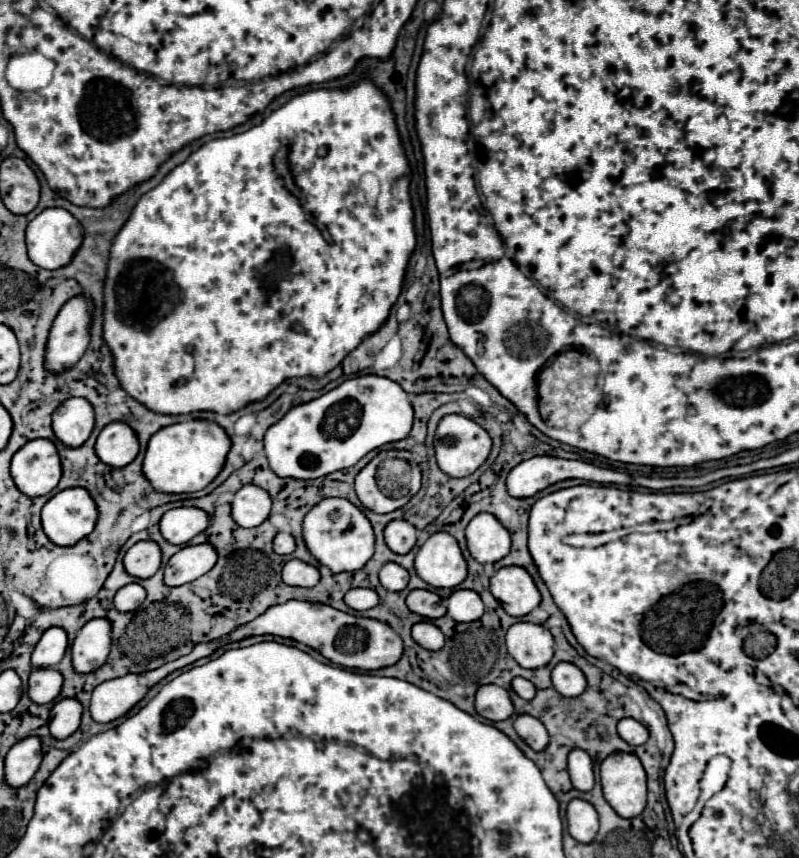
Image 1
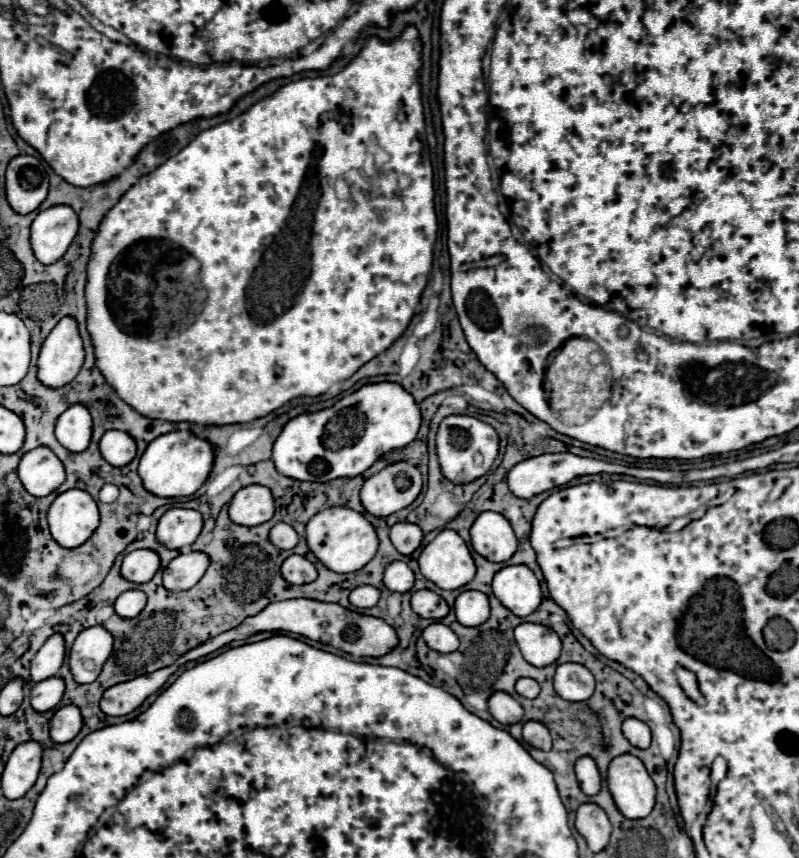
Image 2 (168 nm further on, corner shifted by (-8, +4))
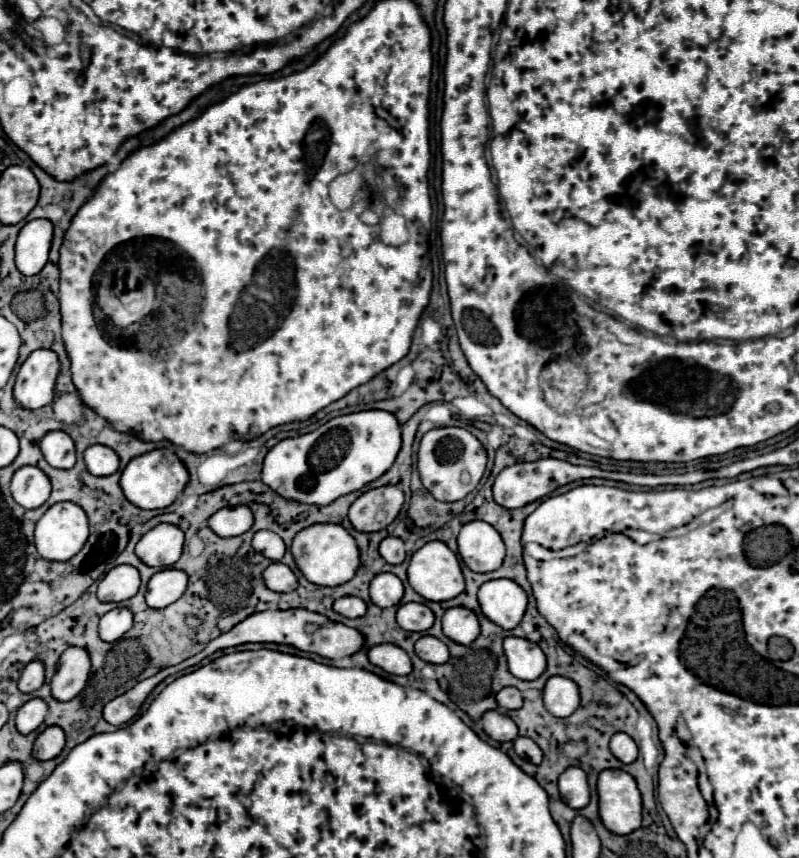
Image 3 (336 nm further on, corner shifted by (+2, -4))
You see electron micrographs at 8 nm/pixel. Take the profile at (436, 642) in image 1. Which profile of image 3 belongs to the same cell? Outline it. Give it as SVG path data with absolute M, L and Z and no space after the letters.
M422 636L416 642L416 654L418 658L422 658L424 662L432 662L432 664L444 664L450 658L450 652L446 648L444 642L440 642L434 636Z

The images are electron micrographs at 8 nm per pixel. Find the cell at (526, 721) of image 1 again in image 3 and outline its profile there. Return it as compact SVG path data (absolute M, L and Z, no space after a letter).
M520 736L520 738L514 740L514 750L516 750L518 756L530 760L532 764L540 764L540 760L542 760L540 746L534 740L528 740L526 736Z

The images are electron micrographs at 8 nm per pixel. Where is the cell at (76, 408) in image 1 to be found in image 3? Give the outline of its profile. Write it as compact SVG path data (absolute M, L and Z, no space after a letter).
M48 432L40 440L42 454L46 462L54 468L72 468L76 464L76 448L74 440L66 432Z

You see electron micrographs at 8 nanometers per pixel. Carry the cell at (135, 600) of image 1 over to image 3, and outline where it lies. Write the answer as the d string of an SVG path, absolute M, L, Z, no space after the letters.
M118 606L100 618L100 638L106 642L122 638L130 628L132 628L132 612L128 612L128 608L124 606Z

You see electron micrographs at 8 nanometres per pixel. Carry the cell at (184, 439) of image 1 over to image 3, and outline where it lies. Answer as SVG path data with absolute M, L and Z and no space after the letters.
M156 448L156 452L146 452L144 456L136 456L130 460L130 464L122 472L120 486L124 490L124 496L134 506L144 510L154 510L154 508L166 508L174 504L176 498L184 492L188 480L190 474L184 462L170 448Z

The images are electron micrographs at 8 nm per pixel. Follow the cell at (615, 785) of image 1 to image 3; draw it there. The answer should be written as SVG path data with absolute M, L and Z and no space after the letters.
M604 770L598 776L600 820L614 834L630 834L642 822L642 798L636 780L624 770Z

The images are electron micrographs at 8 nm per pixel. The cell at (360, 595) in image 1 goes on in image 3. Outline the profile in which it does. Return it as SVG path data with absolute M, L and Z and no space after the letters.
M344 596L334 602L334 610L346 618L360 618L366 614L366 604L356 596Z

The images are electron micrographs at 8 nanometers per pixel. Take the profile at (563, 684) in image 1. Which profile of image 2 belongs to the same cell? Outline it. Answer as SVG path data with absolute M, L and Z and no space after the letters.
M558 664L554 690L568 702L582 702L594 694L594 676L582 664Z

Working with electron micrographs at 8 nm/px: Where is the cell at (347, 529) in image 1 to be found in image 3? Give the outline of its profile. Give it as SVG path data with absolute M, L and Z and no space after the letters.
M312 524L300 530L292 542L292 554L302 574L318 586L338 586L356 574L360 566L360 548L342 524Z

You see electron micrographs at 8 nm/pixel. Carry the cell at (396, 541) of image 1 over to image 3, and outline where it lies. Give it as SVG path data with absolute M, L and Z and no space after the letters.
M386 536L380 542L380 556L388 562L388 564L400 564L406 558L406 550L404 550L404 542L398 536Z

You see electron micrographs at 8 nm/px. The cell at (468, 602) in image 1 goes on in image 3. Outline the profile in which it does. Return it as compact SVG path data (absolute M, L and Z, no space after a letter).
M456 606L446 610L442 618L442 630L450 640L458 644L470 644L480 634L480 624L472 610Z

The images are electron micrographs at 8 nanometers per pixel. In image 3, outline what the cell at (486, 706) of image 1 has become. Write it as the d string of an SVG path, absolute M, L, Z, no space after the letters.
M488 710L482 716L482 726L484 726L484 732L496 742L514 740L518 736L518 726L514 724L514 720L498 710Z

